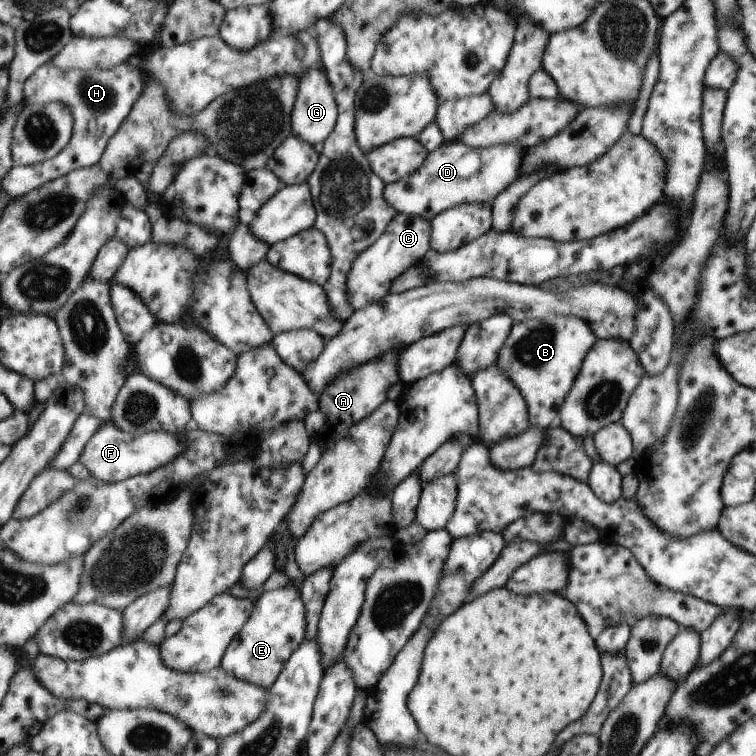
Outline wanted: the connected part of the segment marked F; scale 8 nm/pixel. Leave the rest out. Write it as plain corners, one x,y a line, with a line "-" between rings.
105,422
87,443
79,460
94,478
106,483
116,483
123,479
144,475
173,463
174,458
186,449
179,433
165,431
149,431
141,435
132,435
122,430
113,422

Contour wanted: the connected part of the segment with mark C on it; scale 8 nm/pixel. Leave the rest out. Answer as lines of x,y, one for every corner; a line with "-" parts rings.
398,213
380,238
359,254
350,268
345,293
353,312
383,299
385,294
389,294
391,282
423,260
430,249
430,221

